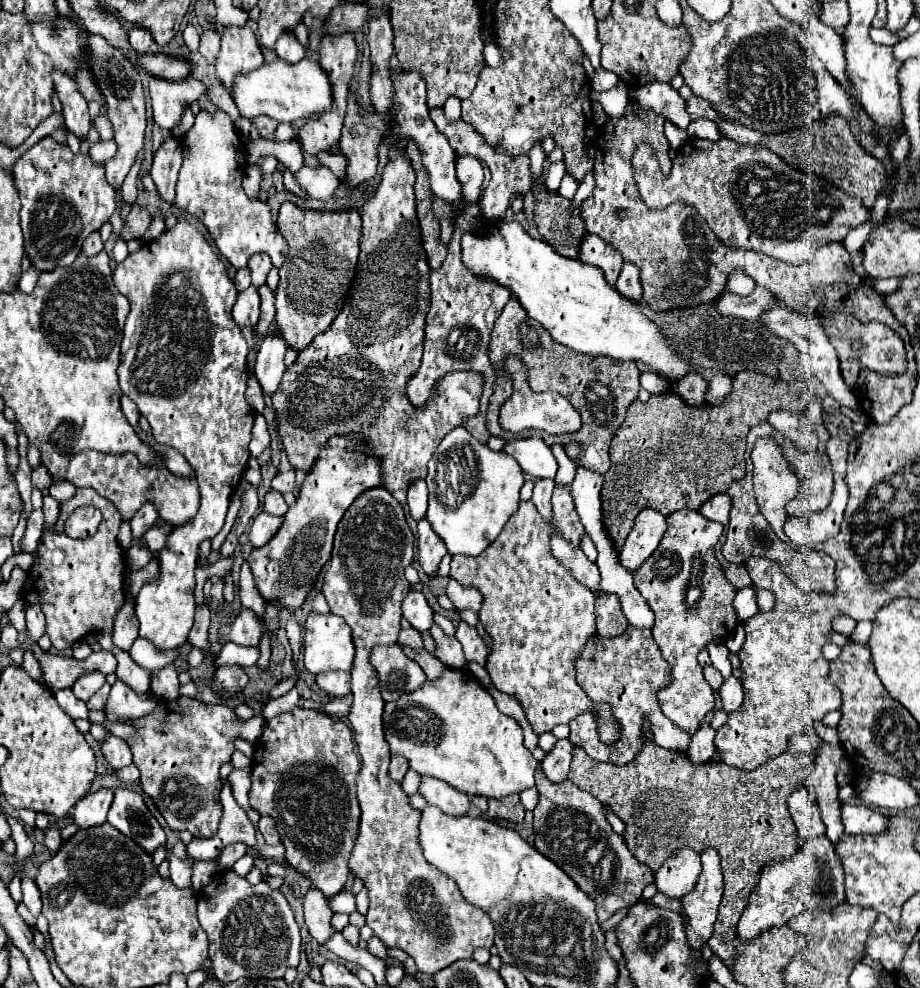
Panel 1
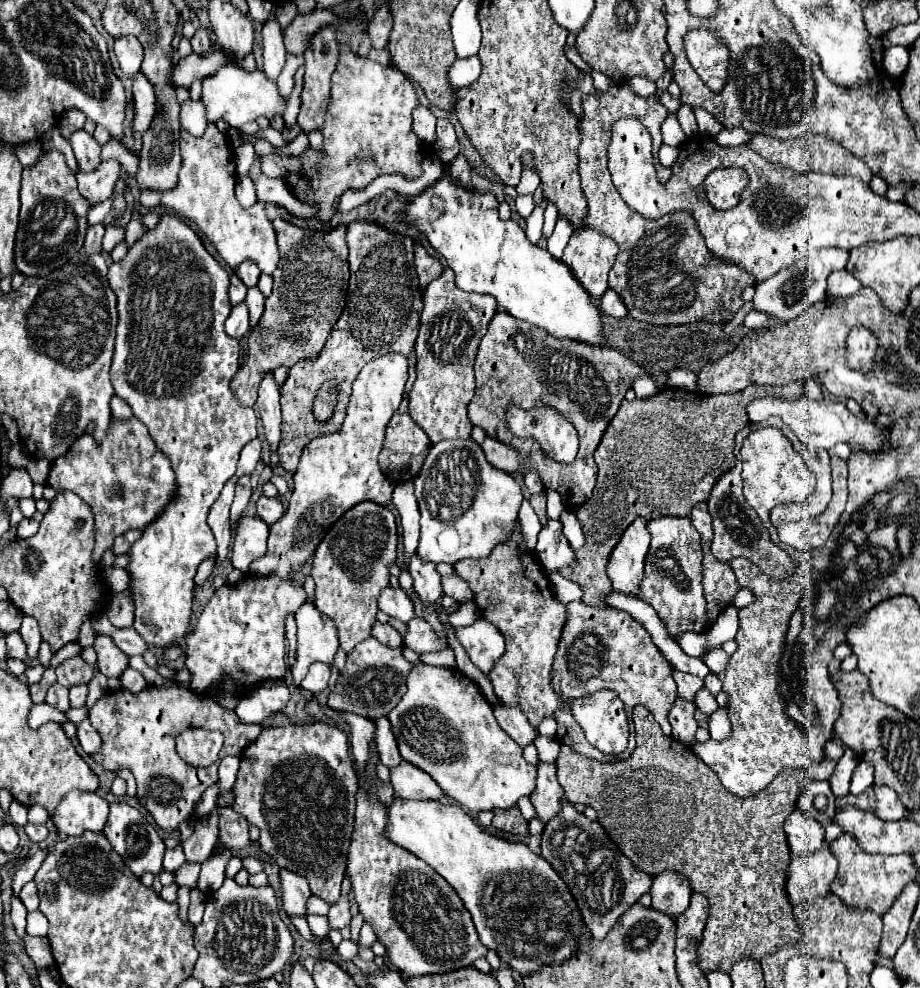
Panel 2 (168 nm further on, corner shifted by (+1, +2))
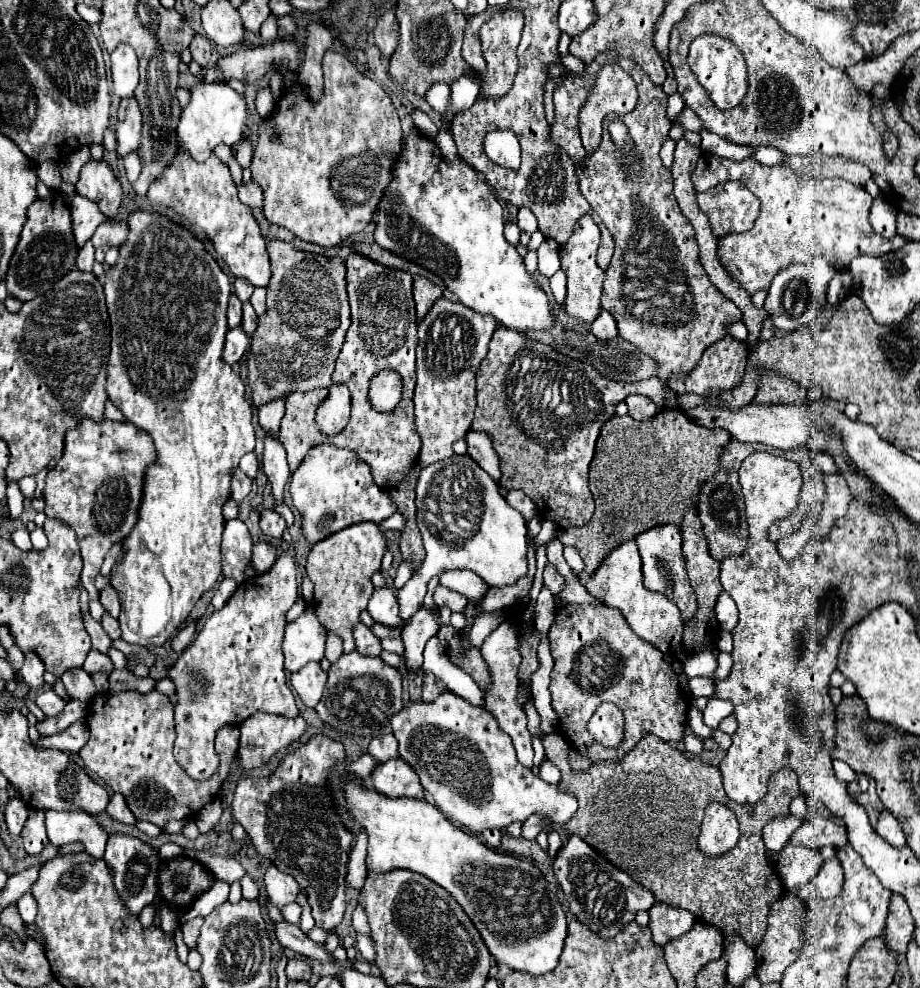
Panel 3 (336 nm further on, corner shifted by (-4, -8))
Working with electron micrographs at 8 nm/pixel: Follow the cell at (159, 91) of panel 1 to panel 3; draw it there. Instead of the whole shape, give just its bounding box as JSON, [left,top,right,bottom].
[116,97,142,157]

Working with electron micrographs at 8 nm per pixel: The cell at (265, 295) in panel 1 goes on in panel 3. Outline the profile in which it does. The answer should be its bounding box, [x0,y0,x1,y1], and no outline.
[240,301,258,335]

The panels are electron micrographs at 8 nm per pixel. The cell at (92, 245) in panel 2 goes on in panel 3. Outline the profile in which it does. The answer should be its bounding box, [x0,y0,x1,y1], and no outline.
[92,219,128,247]

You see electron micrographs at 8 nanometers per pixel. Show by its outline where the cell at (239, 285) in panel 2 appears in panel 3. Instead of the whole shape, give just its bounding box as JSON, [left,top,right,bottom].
[228,293,242,329]

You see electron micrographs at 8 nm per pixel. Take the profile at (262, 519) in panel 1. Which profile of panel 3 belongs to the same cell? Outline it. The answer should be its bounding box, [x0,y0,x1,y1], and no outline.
[222,519,254,583]

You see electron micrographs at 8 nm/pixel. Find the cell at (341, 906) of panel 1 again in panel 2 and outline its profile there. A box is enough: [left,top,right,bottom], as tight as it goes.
[307,895,331,915]

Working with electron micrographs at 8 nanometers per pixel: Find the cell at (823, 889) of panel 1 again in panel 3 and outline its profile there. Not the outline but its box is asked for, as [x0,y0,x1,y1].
[792,857,844,899]

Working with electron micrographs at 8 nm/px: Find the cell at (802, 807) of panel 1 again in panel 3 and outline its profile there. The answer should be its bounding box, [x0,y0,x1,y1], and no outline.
[776,845,822,891]

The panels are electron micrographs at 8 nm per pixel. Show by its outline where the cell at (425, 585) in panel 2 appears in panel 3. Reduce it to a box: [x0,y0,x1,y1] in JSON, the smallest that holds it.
[402,609,438,673]

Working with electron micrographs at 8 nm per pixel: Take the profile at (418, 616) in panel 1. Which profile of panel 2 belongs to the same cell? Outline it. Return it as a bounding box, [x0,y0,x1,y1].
[379,587,417,623]

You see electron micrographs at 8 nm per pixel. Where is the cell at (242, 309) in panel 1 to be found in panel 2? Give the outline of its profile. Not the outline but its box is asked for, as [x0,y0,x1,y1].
[225,303,249,339]

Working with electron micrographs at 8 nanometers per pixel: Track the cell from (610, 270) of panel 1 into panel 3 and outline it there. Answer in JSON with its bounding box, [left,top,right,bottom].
[560,215,606,323]

